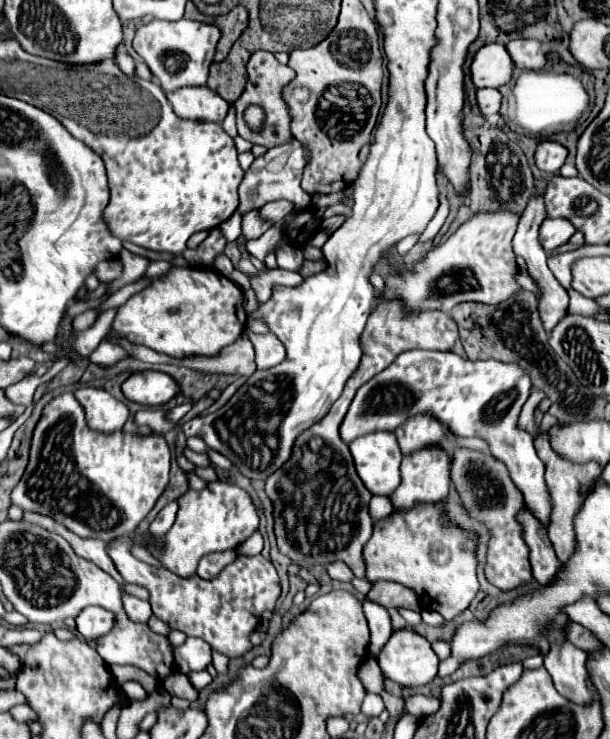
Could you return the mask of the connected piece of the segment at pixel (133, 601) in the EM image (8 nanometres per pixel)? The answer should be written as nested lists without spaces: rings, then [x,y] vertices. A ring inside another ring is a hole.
[[[123,592],[123,610],[129,616],[129,620],[141,622],[141,624],[147,624],[153,614],[148,601],[139,600],[137,596],[127,594],[127,592]]]

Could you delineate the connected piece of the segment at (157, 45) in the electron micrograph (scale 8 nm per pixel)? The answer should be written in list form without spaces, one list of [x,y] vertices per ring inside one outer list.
[[[151,20],[149,24],[143,24],[135,32],[133,48],[135,52],[145,60],[153,76],[157,76],[161,88],[165,92],[173,92],[183,86],[205,86],[209,66],[213,62],[215,46],[221,38],[221,30],[213,24],[205,22],[193,22],[193,20],[177,20],[177,22],[165,22],[165,20]]]

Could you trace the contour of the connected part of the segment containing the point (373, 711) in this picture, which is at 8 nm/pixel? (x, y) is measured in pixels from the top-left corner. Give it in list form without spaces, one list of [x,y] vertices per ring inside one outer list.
[[[367,693],[362,705],[361,705],[361,712],[365,715],[369,715],[372,717],[376,717],[376,715],[380,715],[380,713],[384,710],[383,707],[377,706],[383,706],[383,702],[379,702],[379,705],[376,703],[376,698],[382,698],[379,694],[374,693]]]

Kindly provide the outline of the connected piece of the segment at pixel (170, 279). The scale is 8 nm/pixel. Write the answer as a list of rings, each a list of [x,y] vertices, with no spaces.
[[[171,268],[163,276],[155,278],[151,286],[133,294],[123,306],[117,308],[113,320],[113,330],[121,332],[133,344],[145,344],[157,352],[165,352],[175,358],[185,356],[215,356],[217,350],[233,344],[243,333],[245,312],[243,312],[243,292],[223,274],[213,268]]]

